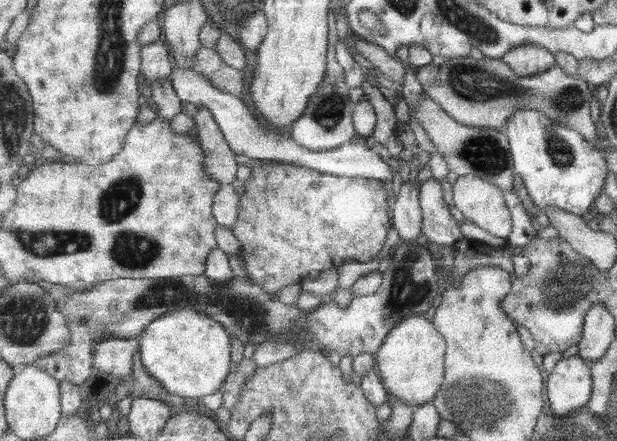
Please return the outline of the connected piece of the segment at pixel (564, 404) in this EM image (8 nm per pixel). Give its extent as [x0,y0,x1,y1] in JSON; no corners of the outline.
[549,353,593,415]

